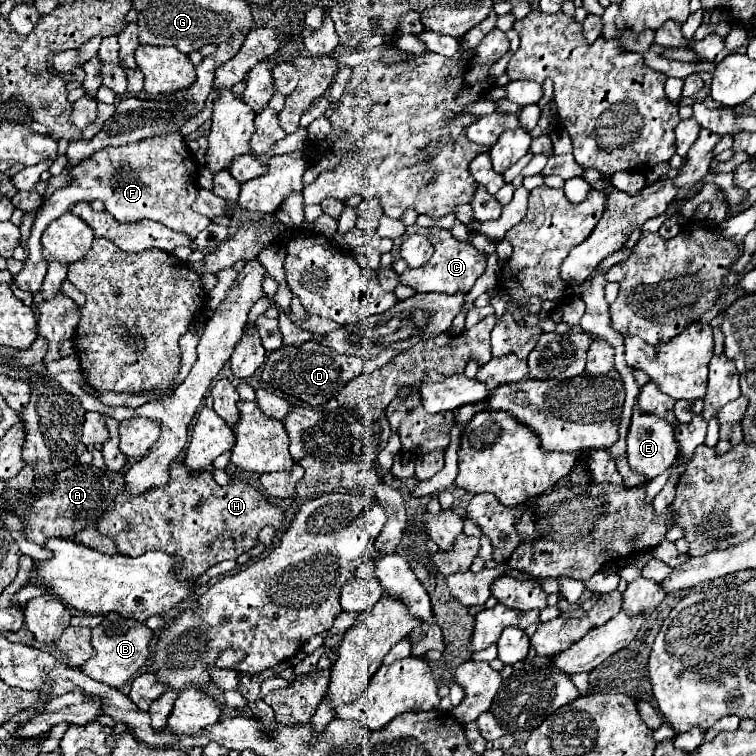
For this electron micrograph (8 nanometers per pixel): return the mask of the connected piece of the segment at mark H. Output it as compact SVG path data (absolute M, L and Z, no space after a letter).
M174 461L170 465L170 483L164 489L150 489L140 497L130 495L128 491L118 493L114 505L104 513L98 521L98 531L110 537L122 555L142 555L146 551L164 551L168 555L176 555L184 559L184 569L180 571L182 577L200 577L208 567L224 561L236 559L242 553L248 553L252 547L258 545L258 533L264 527L282 527L284 523L284 509L270 501L260 489L232 479L228 485L218 485L212 479L210 471L188 471L182 461Z

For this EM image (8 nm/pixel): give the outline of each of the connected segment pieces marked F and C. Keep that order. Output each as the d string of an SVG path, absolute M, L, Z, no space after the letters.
M172 133L168 137L150 137L150 139L122 145L122 147L106 147L94 153L92 157L80 161L78 165L74 165L70 173L72 173L72 183L68 187L58 189L38 209L32 235L26 241L28 259L24 261L22 271L12 277L12 281L24 291L38 293L46 275L48 263L42 257L42 243L40 243L42 231L48 227L50 221L66 213L70 205L74 203L80 203L80 201L92 203L100 199L106 205L106 211L112 213L118 221L136 223L142 219L152 219L166 225L172 231L180 231L188 235L190 239L196 239L196 235L210 225L208 217L196 215L190 207L198 191L198 181L196 181L198 165L180 133Z
M408 227L406 229L406 235L412 235L412 233L422 233L424 237L428 237L432 241L432 247L434 247L434 255L428 263L424 263L422 267L418 269L410 269L406 265L406 261L400 261L400 247L404 243L404 239L394 239L394 247L392 247L392 257L394 257L394 271L398 273L400 277L400 283L402 285L408 285L412 287L414 291L418 293L456 293L460 289L464 291L470 291L474 281L484 273L486 269L486 255L476 251L470 243L466 241L458 241L452 237L450 231L446 229L430 229L430 227Z

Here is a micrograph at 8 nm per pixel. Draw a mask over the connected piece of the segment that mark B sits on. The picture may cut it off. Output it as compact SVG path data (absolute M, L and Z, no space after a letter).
M108 613L104 621L92 629L92 647L96 649L96 655L82 665L82 671L100 683L106 683L110 687L122 687L146 663L152 637L154 631L148 629L146 623L124 619L118 613Z

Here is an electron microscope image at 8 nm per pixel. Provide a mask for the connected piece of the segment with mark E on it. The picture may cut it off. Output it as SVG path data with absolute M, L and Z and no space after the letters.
M634 407L632 411L632 423L626 435L628 443L628 461L630 467L638 473L642 473L646 479L654 479L662 475L678 457L678 443L674 437L674 425L664 423L664 419L656 419L652 415L644 415L640 407Z

